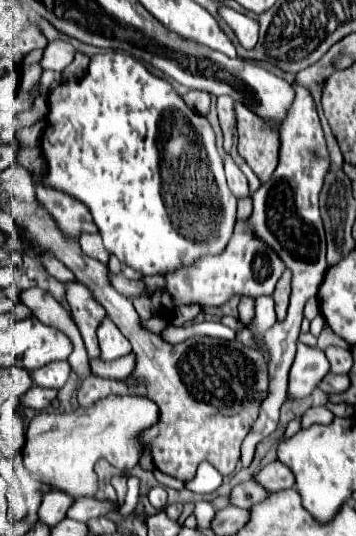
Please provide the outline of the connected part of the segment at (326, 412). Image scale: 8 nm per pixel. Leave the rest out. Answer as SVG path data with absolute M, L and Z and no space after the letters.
M313 407L301 418L301 428L308 428L315 423L327 425L331 423L333 419L334 414L326 407Z

